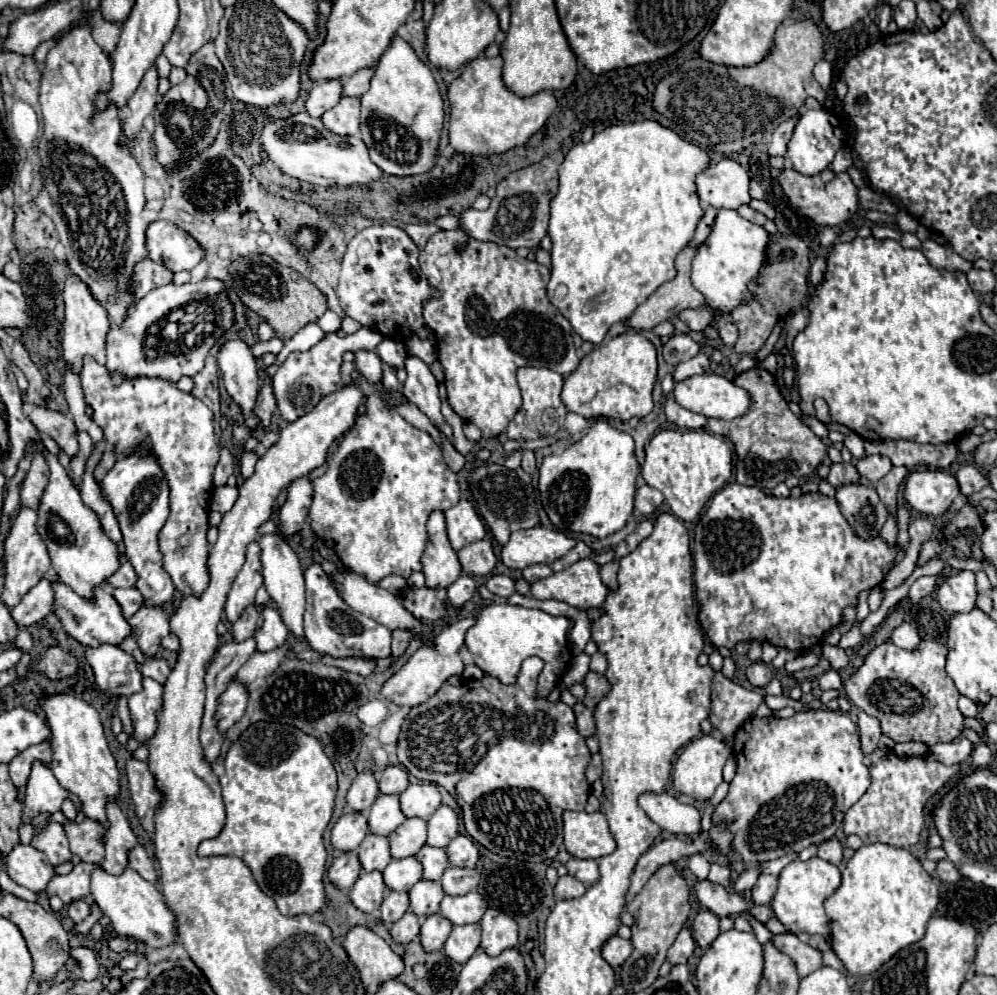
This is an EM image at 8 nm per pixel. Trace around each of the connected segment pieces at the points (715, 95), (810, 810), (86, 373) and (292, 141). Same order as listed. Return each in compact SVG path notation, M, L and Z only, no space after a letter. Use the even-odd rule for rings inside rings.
M810 18L784 24L776 32L772 54L760 64L730 68L702 58L688 60L678 72L656 84L652 104L696 144L726 156L740 152L766 138L782 122L798 116L810 96L824 104L826 96L820 96L824 92L818 88L812 70L824 58L826 42L824 32Z
M806 710L806 712L796 712L792 718L786 718L786 720L780 720L780 718L750 718L748 722L742 724L742 728L736 732L736 738L734 738L734 756L736 756L736 764L738 764L738 770L736 770L736 776L734 780L730 782L730 792L728 796L716 806L714 810L714 816L712 820L714 822L732 822L730 826L730 832L734 836L734 842L732 842L732 848L734 852L744 860L744 862L768 862L768 860L776 860L776 858L782 858L786 854L792 854L792 852L800 852L808 846L818 846L826 840L830 840L836 830L842 826L842 818L846 814L846 810L850 806L854 806L862 794L868 790L870 786L870 772L868 768L864 766L862 758L862 750L860 750L860 738L858 738L858 726L852 722L852 718L840 710L832 712L832 710Z
M84 358L84 368L80 374L86 402L92 406L94 422L104 430L106 442L116 446L116 454L130 454L140 442L150 442L152 452L162 466L168 486L170 486L170 516L160 532L160 550L164 554L164 570L170 574L176 590L182 596L198 596L210 584L210 570L206 558L210 554L210 544L206 540L208 532L208 506L212 496L212 476L218 462L220 444L214 436L214 416L212 412L192 394L182 394L176 384L162 378L136 378L126 382L114 382L106 366L100 366L94 358Z
M306 112L294 114L286 120L268 122L262 128L262 138L260 140L262 140L264 150L268 152L270 160L282 172L286 172L286 174L290 174L298 180L316 184L316 186L324 186L324 188L330 188L330 186L358 186L358 184L366 186L366 184L372 184L372 182L380 180L380 176L382 176L382 170L376 164L372 164L368 148L360 138L356 138L356 136L338 136L338 134L326 130L326 126L322 126L322 122L318 118L310 118Z

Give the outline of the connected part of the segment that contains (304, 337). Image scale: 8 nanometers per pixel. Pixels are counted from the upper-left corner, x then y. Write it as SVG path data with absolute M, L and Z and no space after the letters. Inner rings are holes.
M308 324L306 328L302 328L294 338L290 338L284 344L282 352L276 356L278 358L278 364L276 366L280 366L284 362L284 358L288 358L290 352L306 352L308 348L312 348L314 344L318 344L324 338L326 338L326 332L318 324Z

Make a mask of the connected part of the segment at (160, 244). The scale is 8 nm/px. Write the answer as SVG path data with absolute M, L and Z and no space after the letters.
M152 222L146 230L146 242L148 242L148 252L150 258L154 262L162 262L164 266L168 266L172 272L180 272L180 270L192 270L202 258L204 258L204 248L178 224L174 222Z

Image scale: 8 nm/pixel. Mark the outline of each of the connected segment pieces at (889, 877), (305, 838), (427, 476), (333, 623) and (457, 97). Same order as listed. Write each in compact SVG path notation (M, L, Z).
M884 842L862 846L848 862L840 888L826 900L826 914L832 920L832 950L850 974L868 976L898 950L924 936L938 902L938 886L910 850Z
M252 724L230 746L224 760L226 774L220 778L222 798L226 806L226 826L214 840L204 840L198 846L200 856L238 856L252 870L264 894L276 900L284 916L316 914L326 906L326 846L324 830L330 824L336 798L336 770L324 754L320 742L294 726L284 724Z
M378 386L372 394L368 394L366 398L366 414L358 416L354 428L344 436L344 440L340 442L340 446L336 448L336 452L330 456L328 460L328 470L314 478L312 484L314 484L314 498L312 498L312 506L310 506L310 512L308 512L308 518L310 518L310 526L312 530L320 532L322 536L332 536L336 540L336 552L338 552L338 558L348 566L348 570L352 572L360 572L360 574L366 574L366 578L370 582L380 582L382 578L386 578L388 574L398 574L402 578L408 578L412 572L418 572L422 570L422 550L426 548L426 518L434 512L434 510L448 510L450 506L456 506L458 500L460 500L460 490L458 490L458 480L456 480L456 474L446 466L444 458L442 458L442 450L440 446L432 440L432 436L424 430L418 430L414 428L410 422L406 422L394 406L400 406L400 404L406 404L406 398L402 396L402 392L398 390L388 390L384 386Z
M312 564L304 570L306 578L306 612L304 612L304 636L312 650L318 654L326 654L332 658L390 658L392 650L392 630L360 614L354 612L334 588L334 582L326 578L320 564Z
M478 56L462 66L462 74L448 86L450 102L450 144L462 154L498 154L528 142L536 134L558 102L552 92L538 92L534 96L516 96L502 80L504 58Z

